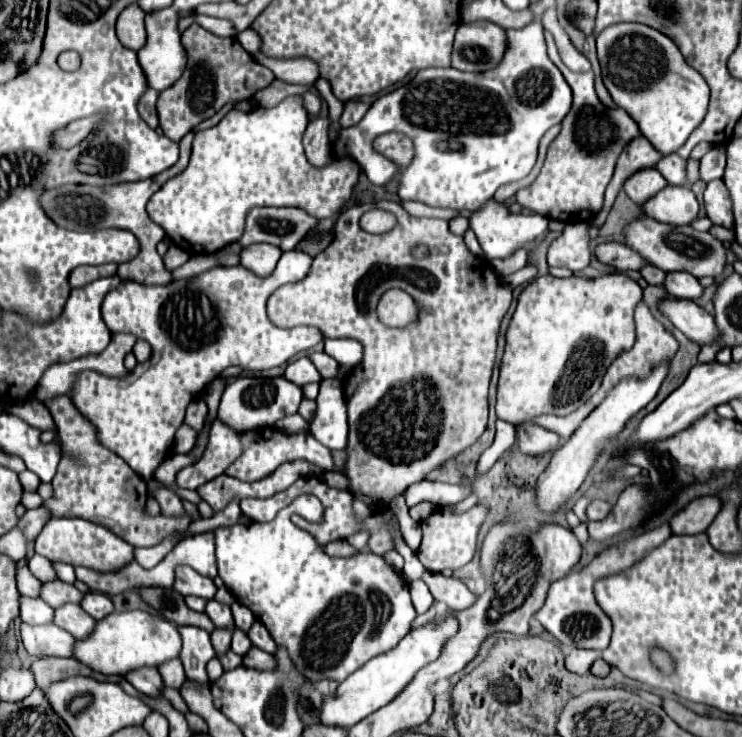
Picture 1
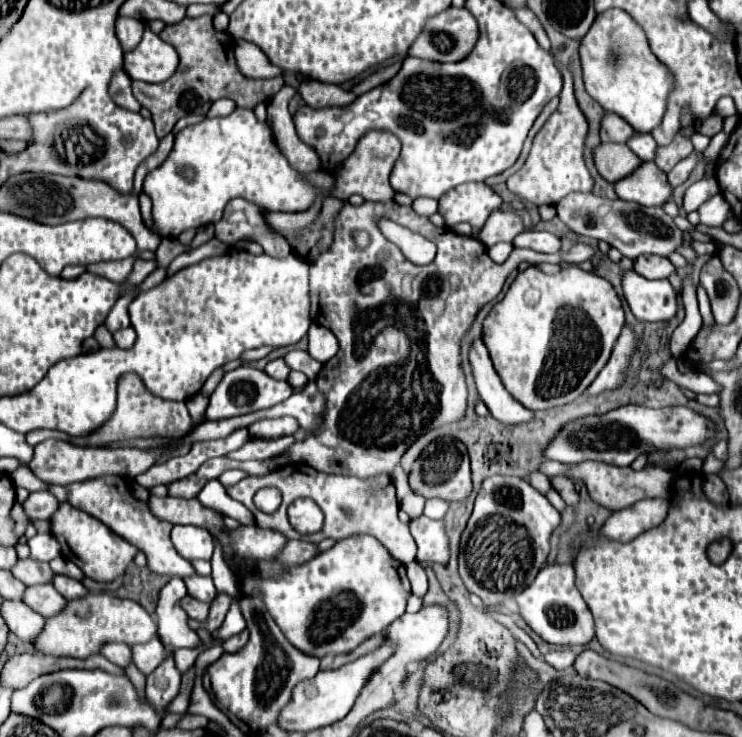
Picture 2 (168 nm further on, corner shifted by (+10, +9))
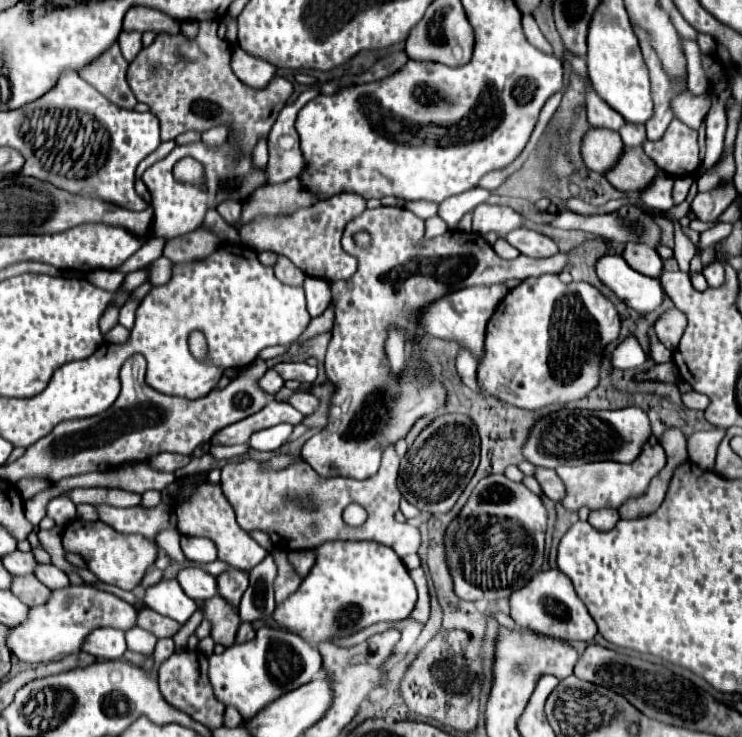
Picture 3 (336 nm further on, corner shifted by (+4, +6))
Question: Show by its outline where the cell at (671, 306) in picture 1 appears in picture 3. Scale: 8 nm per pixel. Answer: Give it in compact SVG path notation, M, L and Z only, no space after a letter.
M606 254L594 264L600 282L610 288L622 302L638 312L652 312L660 306L664 290L658 278L650 278L632 270L622 256Z

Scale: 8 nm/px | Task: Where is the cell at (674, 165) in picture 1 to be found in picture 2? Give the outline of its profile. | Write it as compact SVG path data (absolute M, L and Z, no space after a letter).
M634 133L634 137L628 141L628 147L642 159L642 161L654 161L656 159L656 141L648 133Z

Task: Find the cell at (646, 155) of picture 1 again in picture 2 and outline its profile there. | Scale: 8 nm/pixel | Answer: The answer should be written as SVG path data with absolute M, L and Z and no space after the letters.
M614 113L604 115L602 129L600 129L602 143L626 143L632 135L634 135L634 129L620 115L614 115Z

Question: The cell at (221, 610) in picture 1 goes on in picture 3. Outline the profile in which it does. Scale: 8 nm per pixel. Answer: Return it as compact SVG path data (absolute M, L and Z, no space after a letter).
M186 566L178 572L176 576L178 584L182 586L182 590L196 602L200 600L208 600L212 596L218 594L218 586L216 586L216 578L210 576L206 570L202 570L200 566Z

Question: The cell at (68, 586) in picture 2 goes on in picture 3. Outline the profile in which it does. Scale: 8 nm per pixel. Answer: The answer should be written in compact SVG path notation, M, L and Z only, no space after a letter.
M38 564L38 570L34 570L34 576L44 584L48 586L50 590L54 588L62 588L62 586L68 586L68 576L56 568L54 564Z

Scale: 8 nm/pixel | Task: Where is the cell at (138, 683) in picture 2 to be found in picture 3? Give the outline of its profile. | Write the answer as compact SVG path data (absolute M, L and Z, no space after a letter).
M134 628L134 630L126 632L128 648L134 650L134 652L140 652L140 654L152 654L154 646L156 646L156 640L158 638L152 632L142 630L142 628Z

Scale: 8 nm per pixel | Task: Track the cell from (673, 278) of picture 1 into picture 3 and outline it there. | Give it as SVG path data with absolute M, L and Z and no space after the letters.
M630 242L630 246L624 246L622 258L640 274L658 278L662 272L662 258L652 246L642 246L642 242Z

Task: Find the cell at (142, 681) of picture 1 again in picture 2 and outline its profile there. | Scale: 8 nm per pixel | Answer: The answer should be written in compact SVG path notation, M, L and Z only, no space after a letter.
M108 643L108 645L102 647L100 653L102 653L108 661L116 663L116 665L122 667L122 669L126 669L126 667L132 663L132 649L130 649L128 645L124 645L124 643Z

